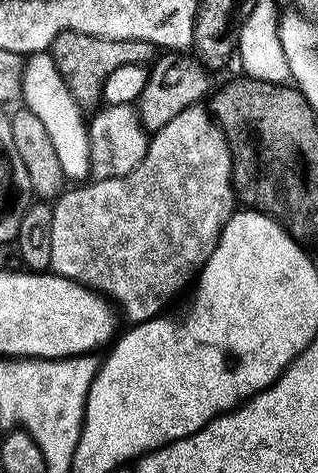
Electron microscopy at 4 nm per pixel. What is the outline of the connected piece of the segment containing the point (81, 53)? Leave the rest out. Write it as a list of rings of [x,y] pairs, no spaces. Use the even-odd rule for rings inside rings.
[[[66,30],[61,32],[61,36],[57,36],[57,40],[53,40],[49,53],[69,90],[76,95],[84,96],[83,94],[87,93],[98,95],[105,79],[116,68],[121,68],[121,64],[147,66],[154,63],[157,47],[145,40],[113,40]]]

